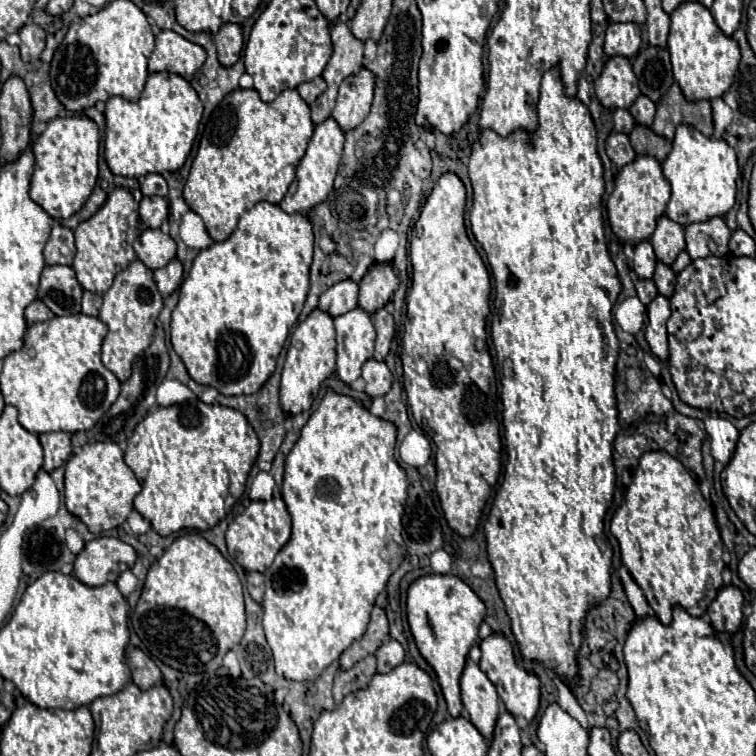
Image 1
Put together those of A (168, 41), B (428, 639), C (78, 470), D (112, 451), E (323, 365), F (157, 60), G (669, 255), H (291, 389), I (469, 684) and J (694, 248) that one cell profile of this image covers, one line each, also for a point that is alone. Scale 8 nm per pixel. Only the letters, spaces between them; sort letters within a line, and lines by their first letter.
A F
B
C D
E H
G
I
J

